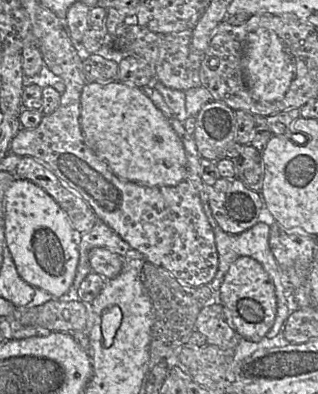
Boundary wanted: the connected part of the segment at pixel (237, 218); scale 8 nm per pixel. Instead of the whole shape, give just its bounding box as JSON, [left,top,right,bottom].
[204,178,262,234]

